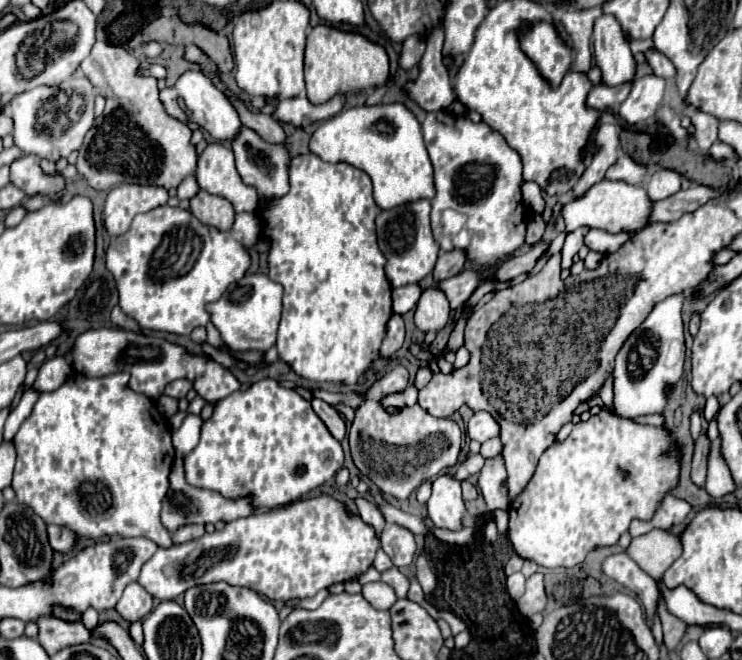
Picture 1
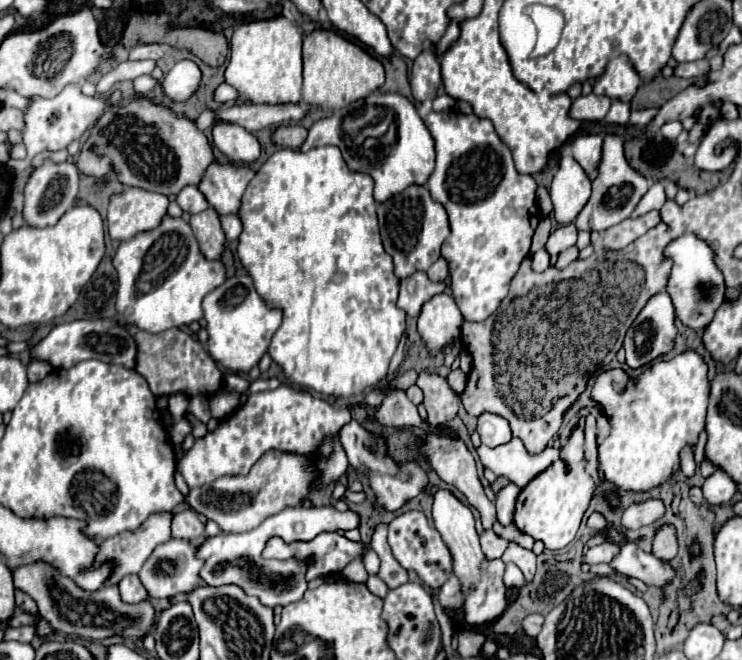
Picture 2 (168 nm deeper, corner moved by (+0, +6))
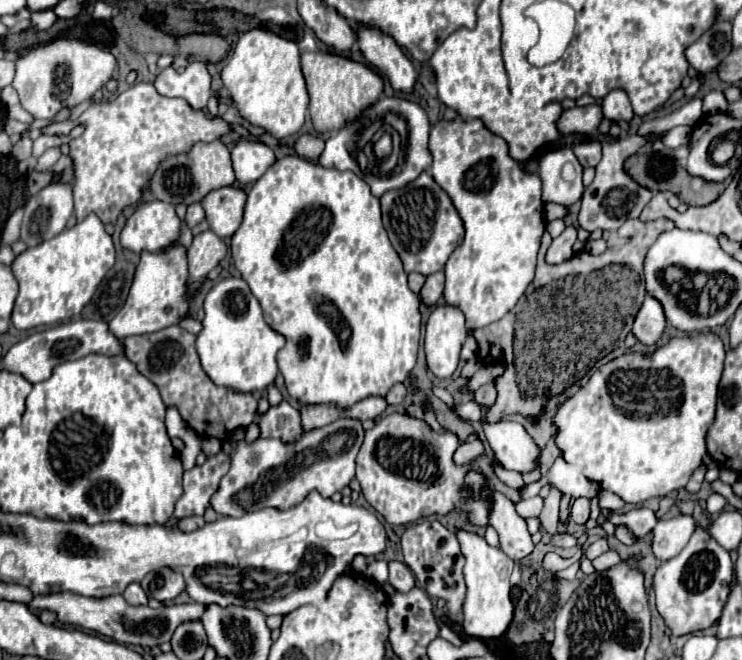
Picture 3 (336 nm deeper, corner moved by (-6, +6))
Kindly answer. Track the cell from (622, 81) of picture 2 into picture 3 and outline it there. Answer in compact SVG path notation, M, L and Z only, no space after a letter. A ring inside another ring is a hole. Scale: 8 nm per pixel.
M615 89L611 91L605 99L603 99L603 115L611 121L631 121L633 119L633 109L631 109L631 103L629 103L629 97L625 91L621 89Z

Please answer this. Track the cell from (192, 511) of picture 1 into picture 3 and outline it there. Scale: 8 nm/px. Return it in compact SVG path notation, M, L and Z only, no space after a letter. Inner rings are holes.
M341 417L323 429L303 433L301 439L293 443L283 443L281 439L255 439L248 443L245 430L237 429L222 446L222 450L231 456L231 469L223 477L219 493L215 493L211 505L221 515L243 517L245 513L271 505L281 511L289 509L301 503L311 491L331 497L355 477L355 457L363 445L363 437L365 429L361 421L351 417ZM275 499L279 499L279 503Z

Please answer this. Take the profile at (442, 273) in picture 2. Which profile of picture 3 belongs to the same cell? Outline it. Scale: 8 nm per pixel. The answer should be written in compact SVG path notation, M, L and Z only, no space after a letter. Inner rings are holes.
M443 271L439 273L433 273L427 277L423 289L421 289L421 299L423 299L423 305L433 309L435 305L439 305L439 299L441 299L441 293L443 293L443 281L445 281L445 275Z

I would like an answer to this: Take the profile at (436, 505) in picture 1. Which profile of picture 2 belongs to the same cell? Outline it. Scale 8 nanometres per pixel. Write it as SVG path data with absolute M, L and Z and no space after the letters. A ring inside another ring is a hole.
M439 489L433 497L433 525L441 533L443 541L447 543L453 555L453 567L457 577L461 579L465 593L465 621L469 625L483 625L487 621L497 619L507 607L503 585L505 563L501 559L495 561L485 559L479 547L479 535L475 531L475 519L471 509L465 503L461 503L449 489Z

